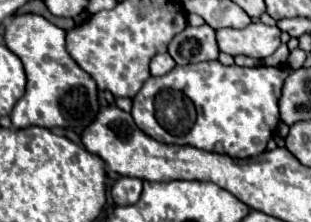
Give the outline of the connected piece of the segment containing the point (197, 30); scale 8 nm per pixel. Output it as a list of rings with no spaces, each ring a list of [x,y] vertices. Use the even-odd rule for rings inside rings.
[[[208,25],[202,27],[186,27],[178,33],[170,45],[168,53],[178,65],[186,63],[202,63],[218,59],[218,45],[214,37],[214,29]]]

